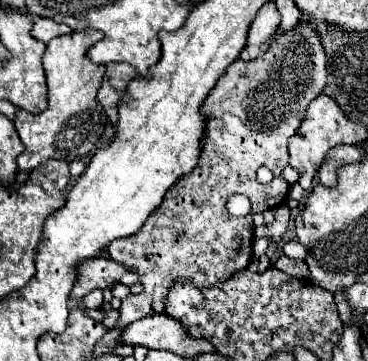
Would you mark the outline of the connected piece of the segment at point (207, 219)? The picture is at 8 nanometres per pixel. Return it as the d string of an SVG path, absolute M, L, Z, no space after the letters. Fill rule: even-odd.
M296 22L288 32L276 30L270 48L254 60L236 60L224 78L214 86L208 100L204 100L202 112L208 118L206 128L206 140L202 154L198 158L196 168L182 176L170 190L160 208L154 210L154 214L148 218L148 222L142 226L140 232L136 232L132 238L120 238L112 242L108 248L108 254L112 260L128 266L132 272L140 274L140 282L144 286L144 292L136 296L128 296L122 300L120 306L120 322L118 322L118 334L124 330L130 322L140 320L148 314L160 314L164 312L168 292L176 280L188 280L198 290L216 286L226 282L232 274L244 270L252 258L252 238L254 238L254 224L252 214L264 212L270 208L278 208L290 190L290 184L282 178L282 170L288 166L288 140L298 132L308 104L322 94L326 82L328 82L328 70L326 70L326 54L320 40L320 34L316 34L316 26L310 22ZM260 166L266 166L274 172L274 180L270 184L260 184L256 180L256 170ZM234 194L244 194L252 202L252 212L248 216L232 216L226 210L226 202Z

